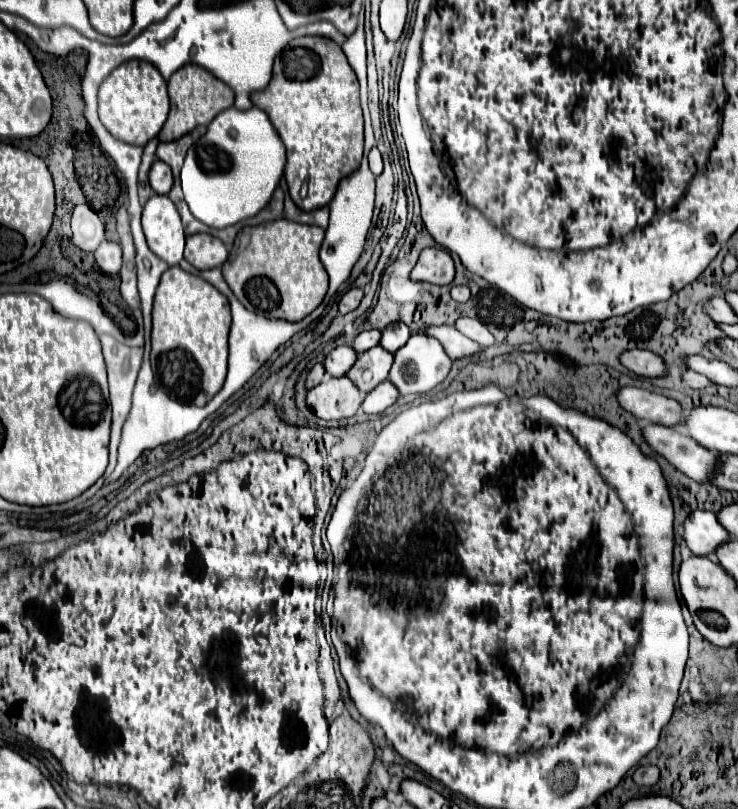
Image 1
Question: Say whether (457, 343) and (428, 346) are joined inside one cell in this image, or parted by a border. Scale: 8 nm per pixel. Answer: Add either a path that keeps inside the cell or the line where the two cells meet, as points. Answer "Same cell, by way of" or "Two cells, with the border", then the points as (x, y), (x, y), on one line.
Two cells, with the border (424, 333), (427, 336), (437, 338), (454, 361)

